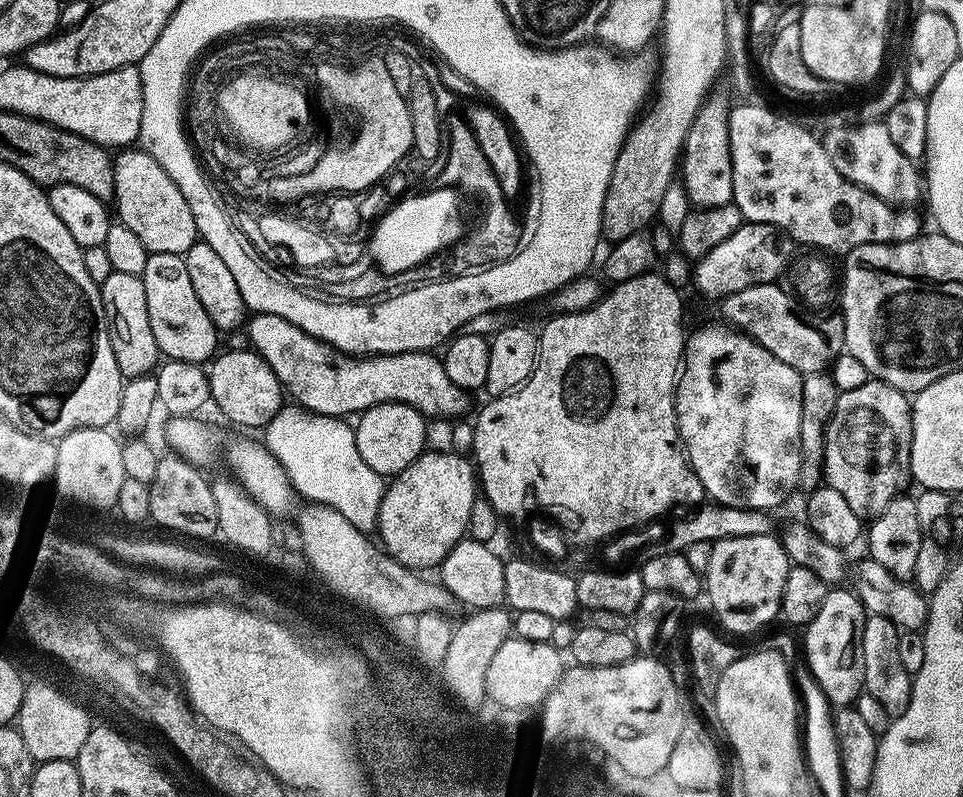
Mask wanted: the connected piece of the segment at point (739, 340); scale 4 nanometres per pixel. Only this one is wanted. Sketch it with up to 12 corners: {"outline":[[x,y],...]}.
{"outline":[[727,323],[687,337],[676,424],[715,503],[798,488],[802,376]]}

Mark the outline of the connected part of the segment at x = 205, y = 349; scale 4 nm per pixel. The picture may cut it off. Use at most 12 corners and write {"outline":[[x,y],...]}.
{"outline":[[151,253],[143,277],[154,342],[203,365],[218,333],[184,257]]}

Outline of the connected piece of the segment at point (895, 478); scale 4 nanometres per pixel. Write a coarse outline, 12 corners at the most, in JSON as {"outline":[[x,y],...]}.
{"outline":[[840,393],[824,480],[862,518],[912,480],[910,400]]}

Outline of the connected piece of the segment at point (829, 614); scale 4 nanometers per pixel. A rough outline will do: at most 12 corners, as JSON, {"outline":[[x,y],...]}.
{"outline":[[836,586],[803,629],[806,667],[832,706],[864,691],[864,603]]}

